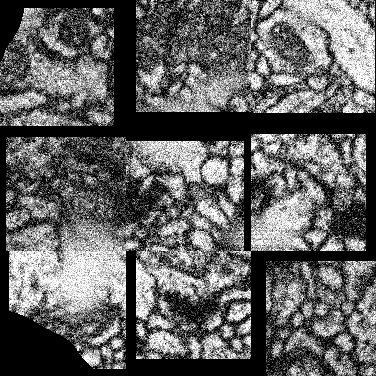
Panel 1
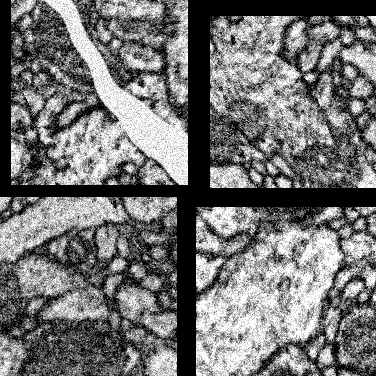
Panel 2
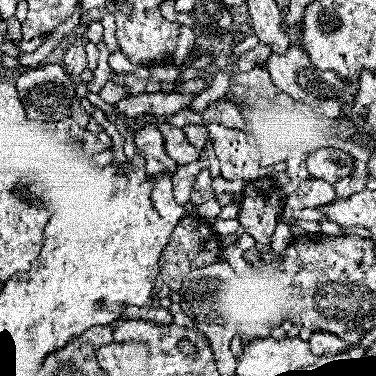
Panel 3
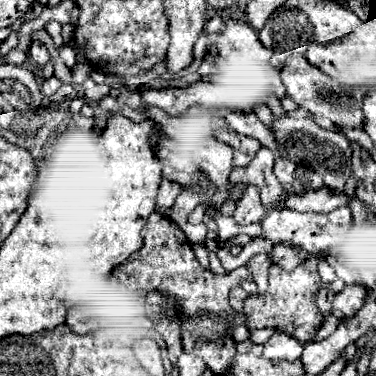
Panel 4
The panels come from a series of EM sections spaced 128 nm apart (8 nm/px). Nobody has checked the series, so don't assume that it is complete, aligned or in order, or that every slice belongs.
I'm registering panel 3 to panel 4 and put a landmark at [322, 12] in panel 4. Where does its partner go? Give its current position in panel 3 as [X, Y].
[356, 2]

